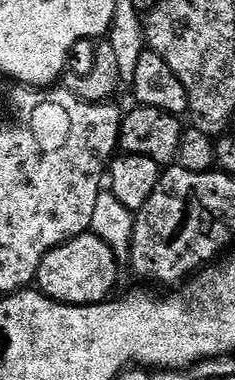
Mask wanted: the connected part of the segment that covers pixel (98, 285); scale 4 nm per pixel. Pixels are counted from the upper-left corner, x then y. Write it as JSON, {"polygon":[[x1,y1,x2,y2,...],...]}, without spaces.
{"polygon":[[85,233,67,239,60,247,47,251,34,280,35,286,46,297,70,305,103,303,113,294,116,278,120,275,121,264,117,262,110,245,101,237]]}

